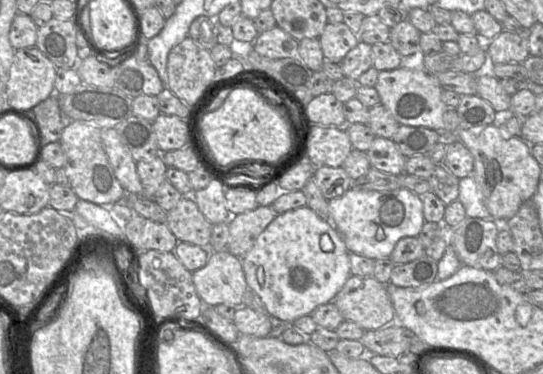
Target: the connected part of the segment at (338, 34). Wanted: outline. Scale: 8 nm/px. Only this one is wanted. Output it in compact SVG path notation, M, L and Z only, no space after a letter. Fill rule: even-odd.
M343 22L336 24L328 23L319 37L325 61L339 64L359 41L358 35L353 33Z

